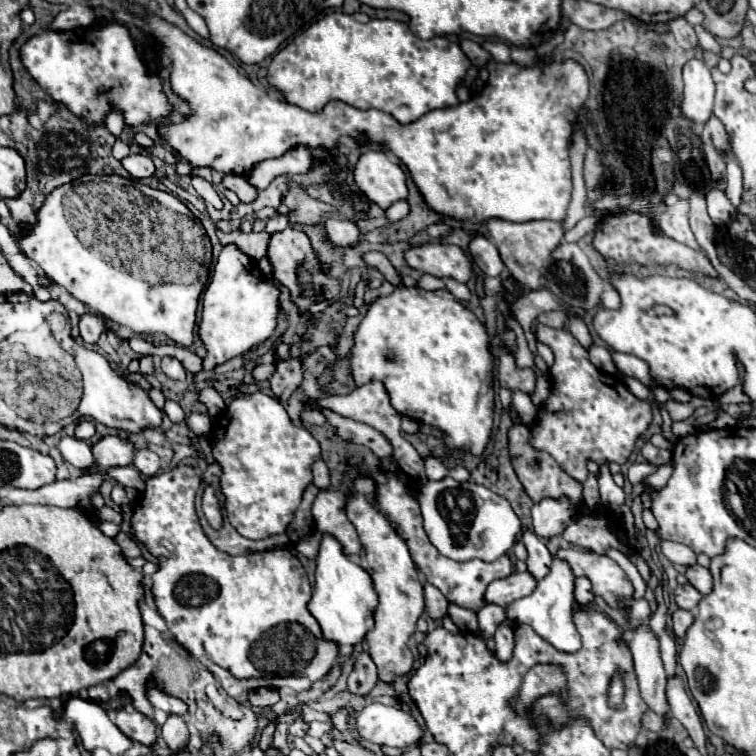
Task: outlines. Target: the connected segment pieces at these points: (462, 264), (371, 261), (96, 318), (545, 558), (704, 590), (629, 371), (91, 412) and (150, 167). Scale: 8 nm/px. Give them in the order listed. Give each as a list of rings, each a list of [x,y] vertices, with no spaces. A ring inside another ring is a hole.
[[[429,241],[423,245],[415,245],[405,251],[405,261],[409,267],[435,275],[435,277],[451,277],[461,283],[467,283],[473,267],[469,257],[457,245]]]
[[[368,252],[363,255],[363,259],[370,267],[381,271],[389,283],[393,283],[393,285],[401,285],[397,269],[395,269],[395,267],[389,263],[389,259],[387,259],[383,253]]]
[[[85,313],[79,317],[79,333],[87,343],[97,343],[99,335],[107,331],[107,319],[103,315]]]
[[[525,531],[523,533],[523,543],[525,543],[527,553],[529,553],[529,557],[527,557],[527,569],[539,581],[539,579],[543,579],[549,573],[549,563],[553,559],[553,555],[549,553],[545,543],[535,533]]]
[[[689,565],[685,577],[687,577],[687,581],[689,581],[701,595],[707,595],[707,593],[713,589],[713,579],[711,579],[711,573],[709,573],[707,567]]]
[[[613,353],[613,363],[615,363],[615,367],[617,367],[625,377],[635,377],[635,379],[639,379],[643,385],[653,387],[653,379],[649,379],[649,367],[647,367],[647,363],[641,363],[641,359],[637,359],[635,355]]]
[[[61,319],[61,331],[53,331],[53,337],[57,339],[57,343],[69,353],[73,355],[73,359],[77,361],[81,375],[83,375],[83,397],[79,403],[77,413],[83,417],[91,417],[97,423],[103,423],[105,427],[111,429],[121,429],[127,433],[141,433],[147,427],[159,427],[163,413],[161,409],[157,409],[151,399],[147,397],[147,393],[137,387],[127,383],[121,375],[117,375],[113,371],[113,367],[109,365],[109,361],[105,357],[101,357],[97,351],[93,349],[85,349],[83,345],[77,345],[71,337],[71,323]]]
[[[133,153],[133,155],[125,157],[121,161],[121,165],[125,167],[125,171],[129,171],[137,179],[145,179],[145,177],[151,177],[155,173],[155,165],[153,165],[151,157],[143,155],[143,153]]]

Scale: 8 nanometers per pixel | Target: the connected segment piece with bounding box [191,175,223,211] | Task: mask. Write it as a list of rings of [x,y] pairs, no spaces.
[[[193,175],[191,177],[191,183],[193,183],[193,187],[195,187],[195,191],[207,201],[207,203],[211,203],[215,209],[223,209],[223,201],[221,201],[221,197],[215,193],[215,189],[213,189],[213,185],[211,183],[207,183],[203,177],[197,177],[197,175]]]

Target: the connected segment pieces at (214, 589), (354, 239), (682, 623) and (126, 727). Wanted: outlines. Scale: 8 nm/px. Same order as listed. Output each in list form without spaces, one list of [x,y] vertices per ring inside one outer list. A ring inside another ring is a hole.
[[[179,465],[171,471],[163,471],[161,475],[147,477],[147,489],[141,493],[141,505],[135,509],[131,519],[135,539],[145,543],[151,555],[161,561],[159,571],[153,575],[153,595],[167,627],[187,649],[193,647],[197,631],[201,639],[205,637],[203,647],[209,659],[239,679],[258,678],[261,673],[301,673],[307,659],[305,677],[309,677],[311,685],[319,681],[333,667],[339,647],[323,639],[319,623],[307,609],[311,585],[303,565],[287,549],[273,549],[243,557],[231,557],[229,553],[219,551],[203,533],[195,513],[195,491],[199,483],[201,479],[191,465]],[[163,539],[167,539],[173,549],[163,547]]]
[[[327,219],[323,223],[323,229],[329,237],[329,241],[333,245],[339,247],[355,247],[359,243],[359,229],[355,223],[351,221],[343,221],[343,219]]]
[[[677,609],[673,613],[673,633],[675,633],[675,637],[683,639],[691,623],[693,623],[693,613],[685,611],[685,609]]]
[[[119,709],[115,713],[113,721],[115,721],[115,725],[125,735],[129,735],[129,739],[139,741],[143,745],[153,745],[155,743],[155,731],[157,731],[157,727],[155,727],[155,723],[147,715],[139,713],[139,711]]]

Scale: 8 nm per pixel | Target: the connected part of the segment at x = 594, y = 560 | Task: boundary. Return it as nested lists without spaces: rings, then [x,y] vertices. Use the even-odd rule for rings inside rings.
[[[561,549],[557,555],[565,559],[577,577],[585,575],[589,577],[593,585],[593,593],[603,597],[611,607],[619,609],[617,597],[631,597],[633,585],[625,571],[611,561],[607,555],[597,555],[591,551],[579,551],[579,549]]]

